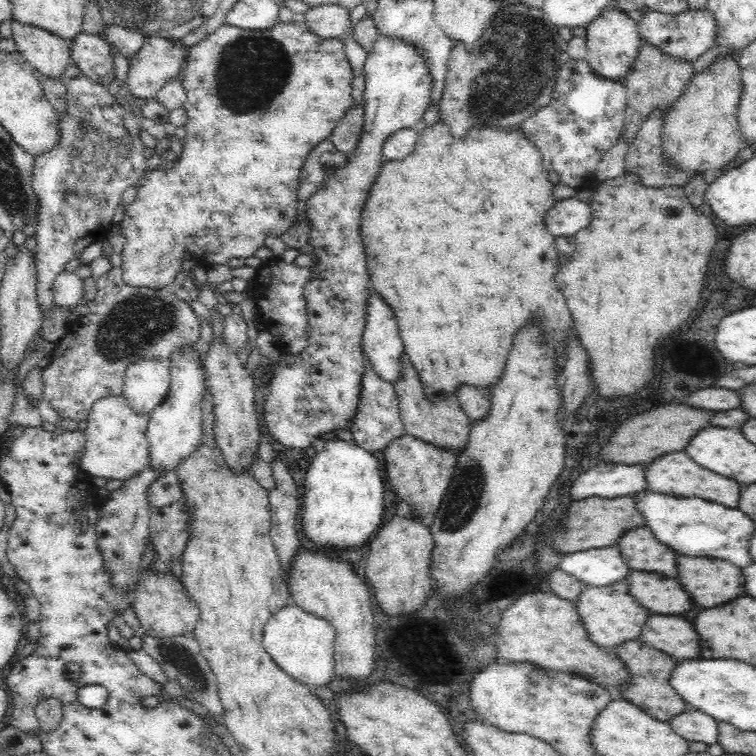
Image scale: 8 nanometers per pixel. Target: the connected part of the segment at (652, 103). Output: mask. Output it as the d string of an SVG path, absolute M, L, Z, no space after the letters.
M642 39L639 45L638 56L631 71L620 80L627 92L625 127L621 137L631 141L636 136L638 128L642 126L643 122L646 122L646 118L648 118L652 110L663 108L667 112L670 104L674 104L683 90L686 90L689 80L694 75L695 70L690 60L670 56L668 52L653 44L652 41Z

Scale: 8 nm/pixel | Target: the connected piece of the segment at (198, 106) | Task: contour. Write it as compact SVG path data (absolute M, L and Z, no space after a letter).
M278 20L272 28L242 29L224 23L215 32L207 35L202 41L188 48L187 58L182 69L181 79L187 92L183 108L187 112L185 122L185 137L183 149L175 165L168 171L166 178L154 178L152 172L146 171L145 176L135 185L136 198L126 207L126 216L116 228L116 231L126 238L122 252L122 276L130 287L148 287L151 289L172 288L172 282L180 272L178 256L160 256L160 254L178 254L178 248L192 248L196 251L200 266L205 268L212 265L227 263L230 258L248 258L254 256L258 248L265 246L269 237L278 237L297 222L299 177L305 158L309 152L324 139L328 139L340 118L352 103L352 65L347 59L343 42L339 38L318 36L309 29L306 21L296 24L285 24Z

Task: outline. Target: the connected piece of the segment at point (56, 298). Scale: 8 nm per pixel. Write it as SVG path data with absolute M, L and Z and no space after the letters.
M63 270L52 286L53 302L64 309L79 310L78 304L84 296L84 281L74 271Z

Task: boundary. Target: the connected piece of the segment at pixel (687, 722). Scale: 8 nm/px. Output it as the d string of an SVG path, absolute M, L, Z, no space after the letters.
M686 710L674 716L667 724L678 736L689 742L704 742L712 745L717 743L717 721L704 712Z

